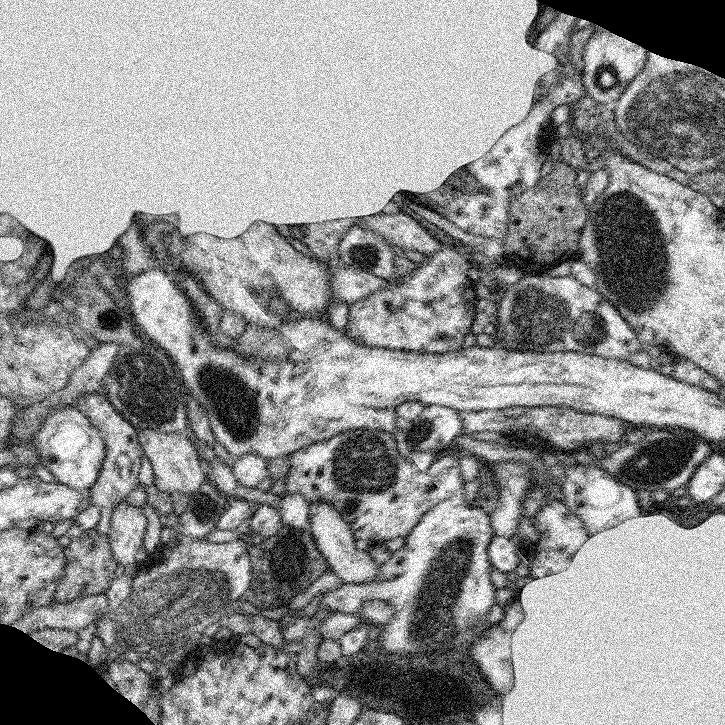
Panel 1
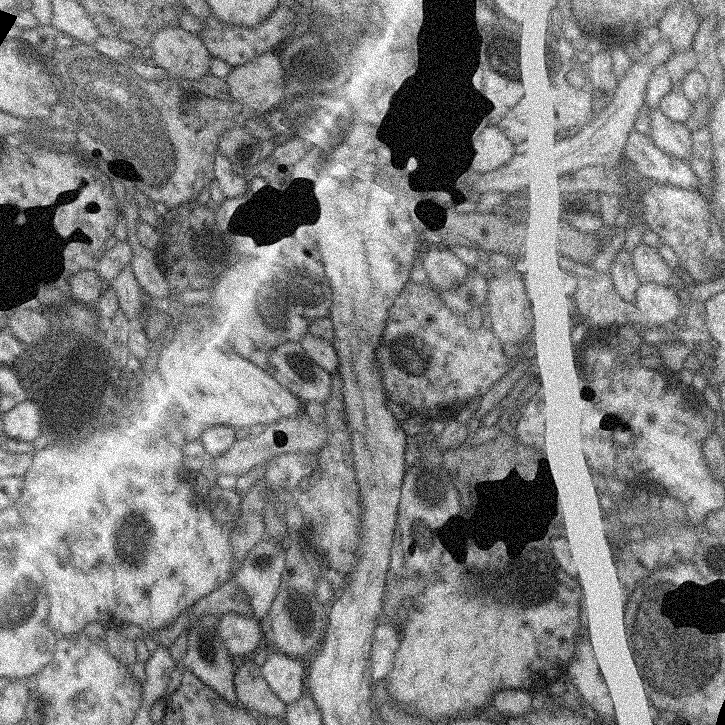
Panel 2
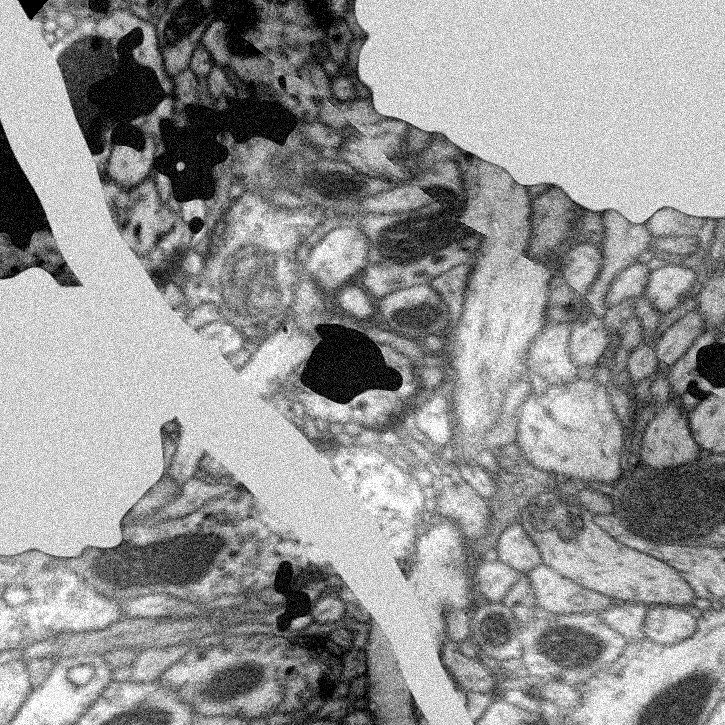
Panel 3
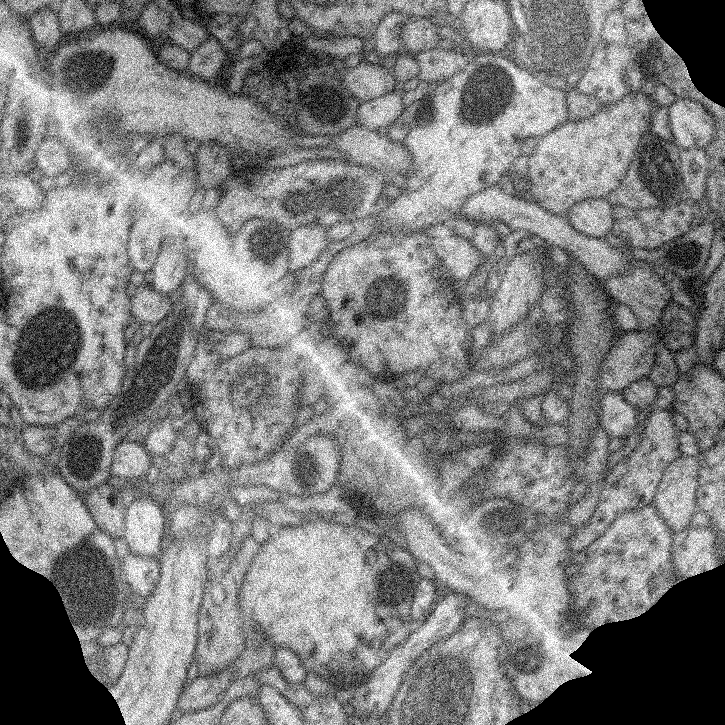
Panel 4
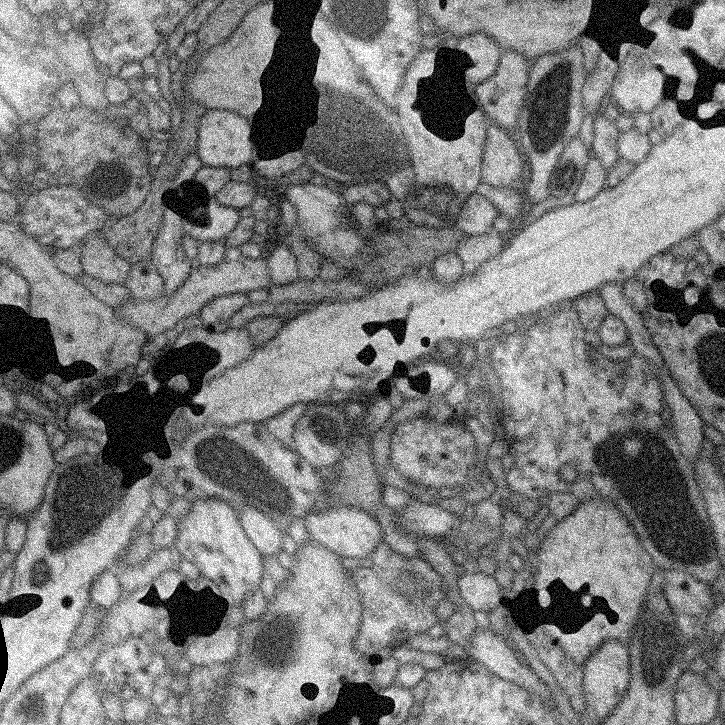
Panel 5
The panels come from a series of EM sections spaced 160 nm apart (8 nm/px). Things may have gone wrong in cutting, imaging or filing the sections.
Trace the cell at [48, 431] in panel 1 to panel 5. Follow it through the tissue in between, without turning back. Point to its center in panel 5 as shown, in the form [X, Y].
[223, 140]

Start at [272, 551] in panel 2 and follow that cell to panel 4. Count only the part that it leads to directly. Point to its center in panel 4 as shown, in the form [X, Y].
[160, 438]

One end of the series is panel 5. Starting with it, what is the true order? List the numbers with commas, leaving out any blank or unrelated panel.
5, 3, 4, 2, 1

